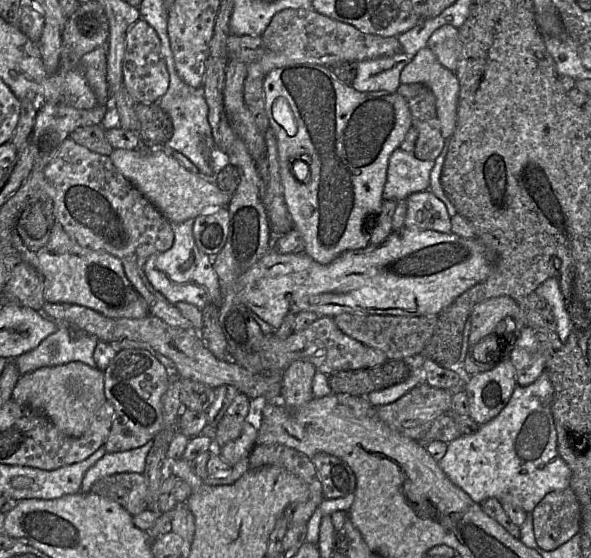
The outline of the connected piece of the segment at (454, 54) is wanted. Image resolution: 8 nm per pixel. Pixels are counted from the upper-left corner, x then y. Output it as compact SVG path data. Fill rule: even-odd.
M449 24L439 27L431 34L427 47L444 67L456 71L462 53L458 28Z

